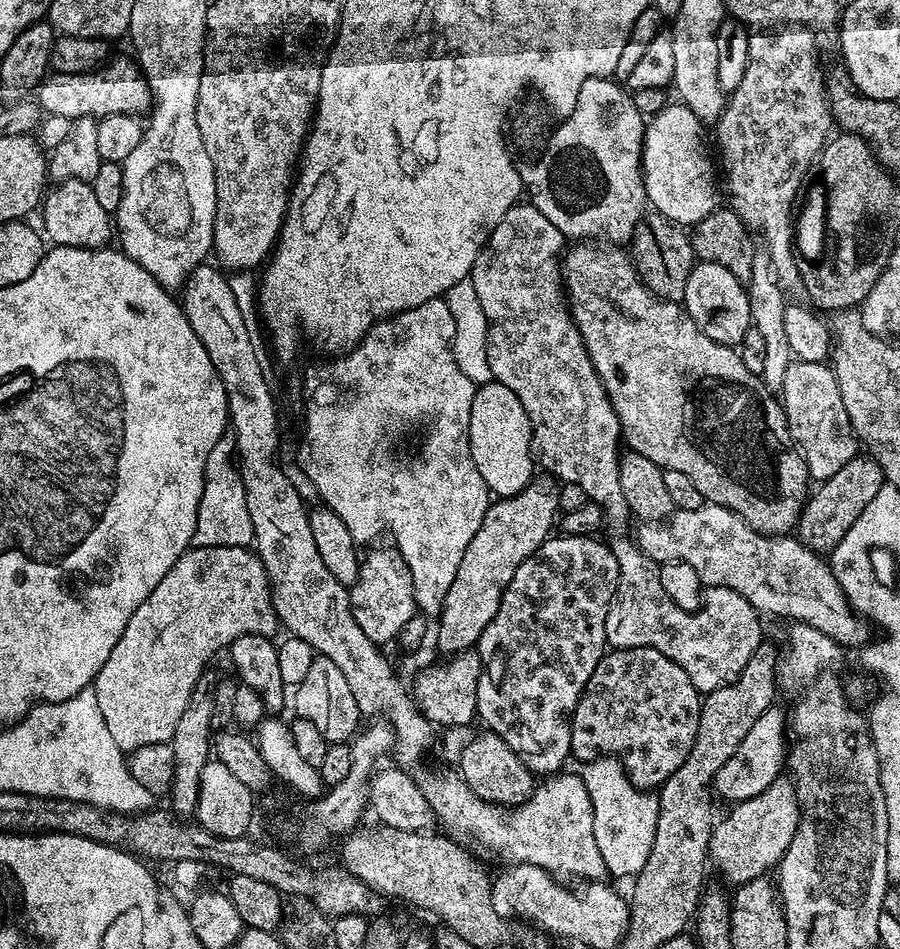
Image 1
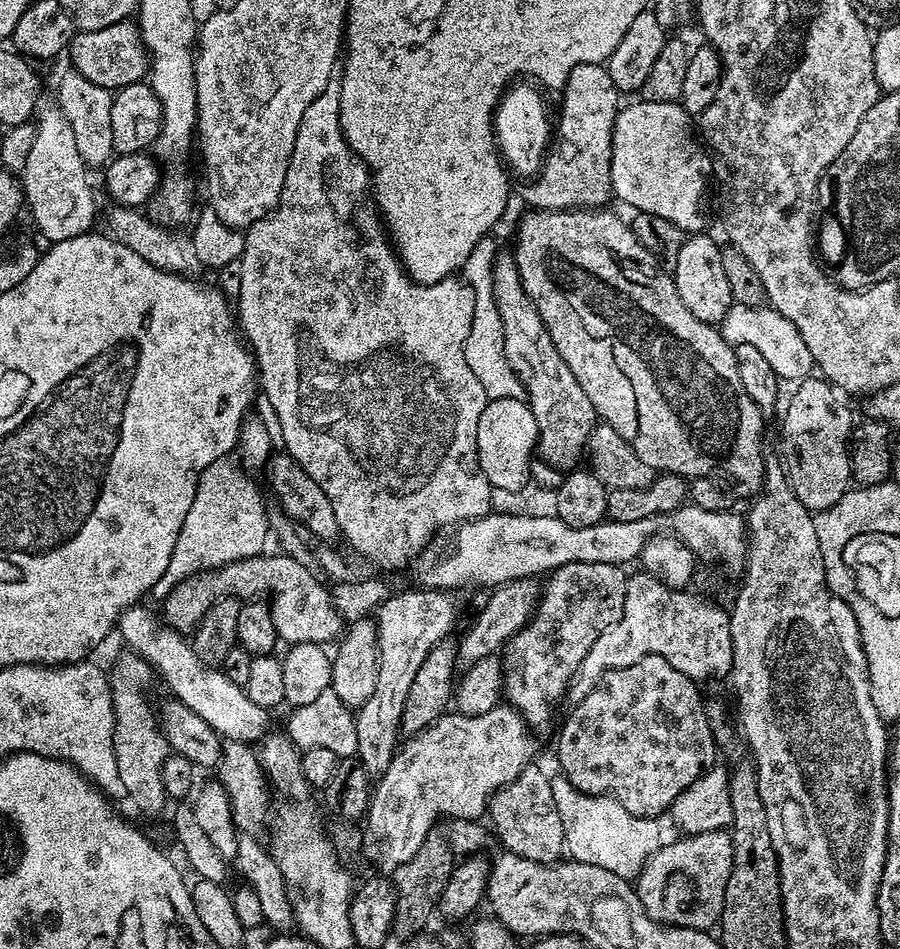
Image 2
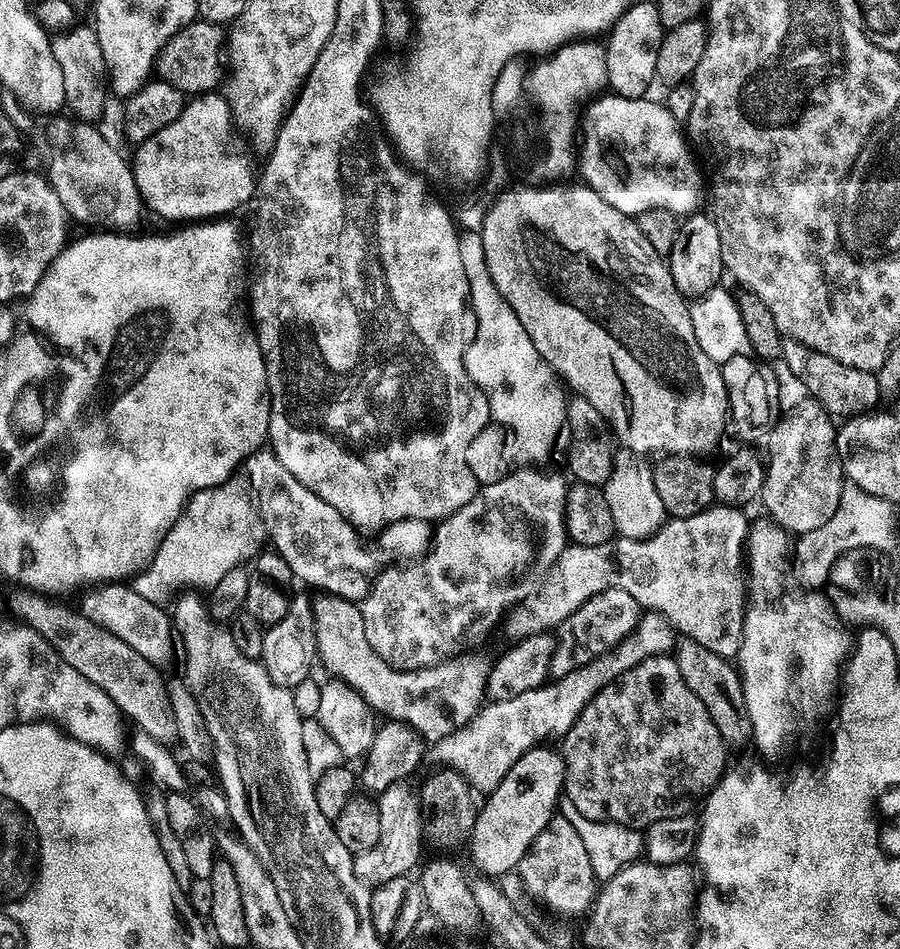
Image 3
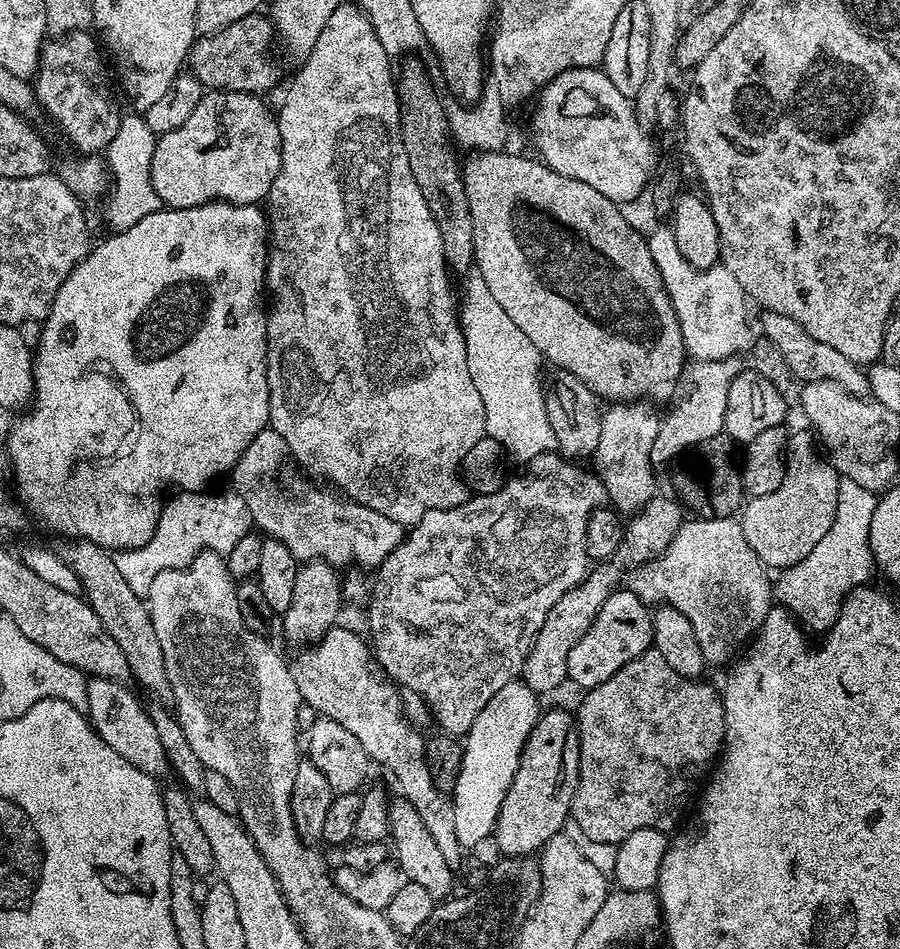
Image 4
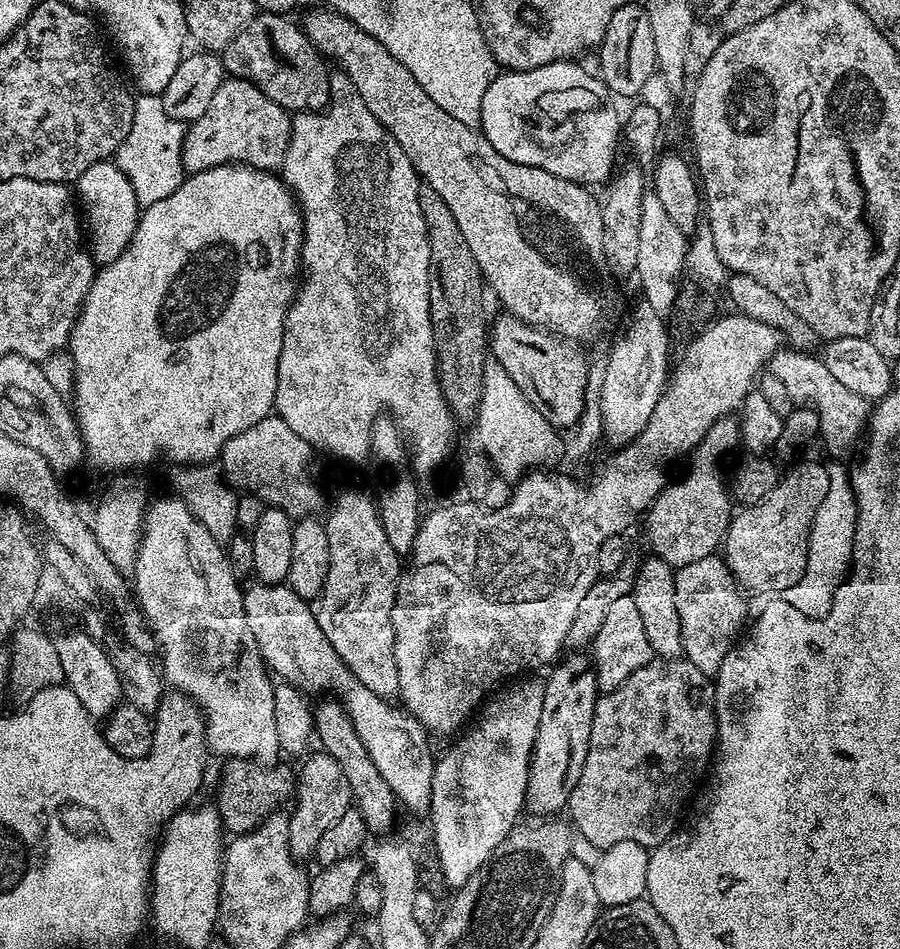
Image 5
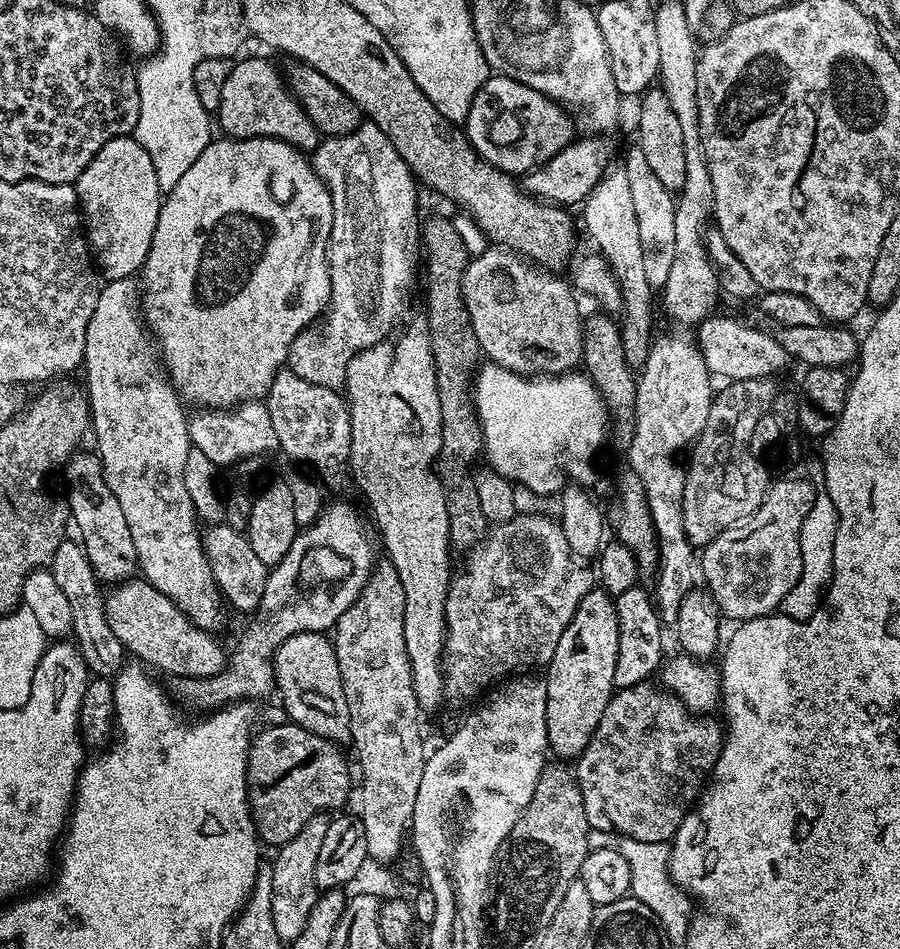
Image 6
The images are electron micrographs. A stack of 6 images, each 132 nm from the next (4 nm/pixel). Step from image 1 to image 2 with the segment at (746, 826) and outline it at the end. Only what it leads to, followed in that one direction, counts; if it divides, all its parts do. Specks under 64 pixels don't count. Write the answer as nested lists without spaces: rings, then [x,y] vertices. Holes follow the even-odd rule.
[[[714,829],[708,833],[684,834],[679,838],[681,840],[676,840],[673,844],[661,843],[660,847],[652,853],[635,877],[636,893],[646,914],[650,914],[650,918],[654,918],[659,924],[670,924],[674,928],[715,929],[720,922],[726,898],[726,886],[730,882],[732,837],[727,831]]]

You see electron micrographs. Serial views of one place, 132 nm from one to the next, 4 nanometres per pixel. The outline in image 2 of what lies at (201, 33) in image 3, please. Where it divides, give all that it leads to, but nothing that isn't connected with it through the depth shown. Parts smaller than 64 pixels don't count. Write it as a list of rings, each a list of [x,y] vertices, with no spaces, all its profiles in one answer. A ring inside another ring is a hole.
[[[131,19],[118,22],[114,26],[102,26],[102,30],[77,31],[68,43],[66,56],[72,59],[71,67],[75,71],[90,78],[94,86],[109,90],[141,83],[150,71],[148,47],[140,36],[139,27]]]

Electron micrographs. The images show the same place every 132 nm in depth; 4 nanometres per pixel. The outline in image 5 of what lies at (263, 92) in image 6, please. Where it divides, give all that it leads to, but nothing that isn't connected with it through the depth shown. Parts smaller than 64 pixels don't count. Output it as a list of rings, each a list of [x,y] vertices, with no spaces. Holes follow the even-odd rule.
[[[225,78],[210,101],[210,110],[187,125],[184,133],[184,167],[189,173],[223,164],[246,164],[263,172],[283,169],[292,133],[292,116],[278,102],[266,98],[249,80]]]

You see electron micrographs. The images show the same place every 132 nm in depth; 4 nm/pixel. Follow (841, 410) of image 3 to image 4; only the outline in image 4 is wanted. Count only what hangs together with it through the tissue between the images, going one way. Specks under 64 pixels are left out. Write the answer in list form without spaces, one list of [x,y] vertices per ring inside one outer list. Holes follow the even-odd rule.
[[[765,311],[763,315],[760,320],[760,328],[764,331],[761,332],[763,339],[774,342],[774,346],[778,346],[782,358],[786,358],[786,366],[790,366],[793,377],[797,381],[825,380],[842,386],[842,390],[855,396],[869,395],[868,374],[861,365],[850,362],[850,358],[826,346],[826,342],[818,342],[818,338],[810,338],[810,334],[806,334],[806,330],[802,330],[802,326],[794,322],[794,318],[786,318],[786,314],[769,311]]]

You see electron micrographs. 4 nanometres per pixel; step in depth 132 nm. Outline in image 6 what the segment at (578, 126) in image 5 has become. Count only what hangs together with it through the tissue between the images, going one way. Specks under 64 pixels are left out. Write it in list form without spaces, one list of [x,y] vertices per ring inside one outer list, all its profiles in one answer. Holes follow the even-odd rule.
[[[489,75],[478,90],[462,128],[472,148],[486,162],[509,174],[531,172],[572,143],[574,120],[555,100],[509,76]]]

